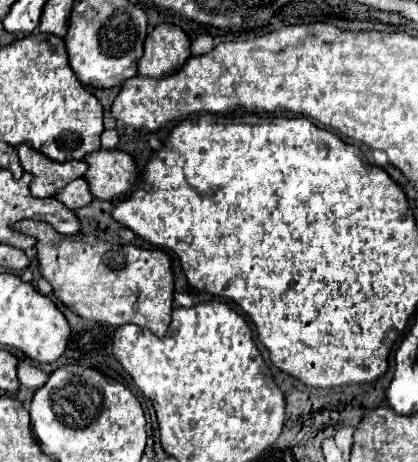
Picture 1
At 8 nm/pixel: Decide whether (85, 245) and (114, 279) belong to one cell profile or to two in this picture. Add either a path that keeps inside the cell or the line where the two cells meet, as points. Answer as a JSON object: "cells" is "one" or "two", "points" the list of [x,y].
{"cells":"one","points":[[88,247],[94,276]]}

